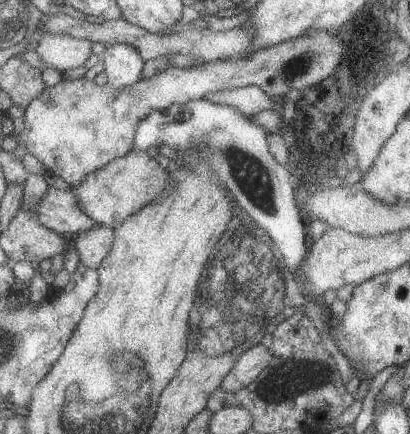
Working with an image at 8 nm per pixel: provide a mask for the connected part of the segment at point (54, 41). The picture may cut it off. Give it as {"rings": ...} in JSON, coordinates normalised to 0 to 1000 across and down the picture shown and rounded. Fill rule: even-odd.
{"rings":[[[100,76],[93,85],[93,106],[83,118],[107,154],[122,152],[154,166],[200,152],[224,122],[220,111],[224,97],[210,90],[188,90],[151,76],[134,81]]]}

